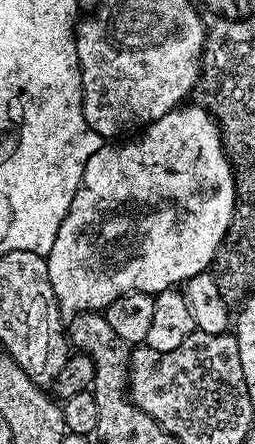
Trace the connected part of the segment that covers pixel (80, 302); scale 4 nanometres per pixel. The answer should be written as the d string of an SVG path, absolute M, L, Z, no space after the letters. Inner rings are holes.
M181 104L171 109L166 115L162 115L162 119L151 121L131 139L124 139L119 143L101 144L100 149L94 151L94 155L90 155L82 171L82 183L74 195L74 203L70 203L70 211L58 227L58 239L54 239L54 247L46 254L50 271L50 287L54 287L54 295L60 304L61 314L75 315L85 311L96 311L114 303L114 299L127 293L155 295L173 287L183 286L184 282L194 275L209 272L210 266L216 260L216 254L224 244L224 238L228 236L228 230L232 227L232 216L236 214L236 180L232 174L232 165L224 154L219 125L203 105L188 104Z

